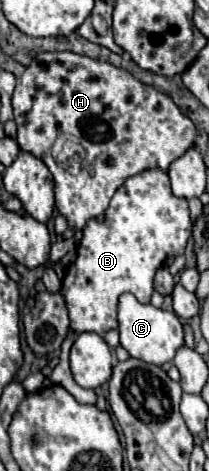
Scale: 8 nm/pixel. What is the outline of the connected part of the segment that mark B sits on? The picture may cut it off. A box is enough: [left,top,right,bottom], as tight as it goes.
[62,169,190,337]

